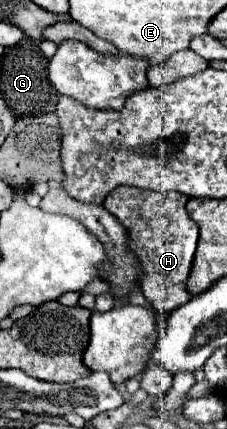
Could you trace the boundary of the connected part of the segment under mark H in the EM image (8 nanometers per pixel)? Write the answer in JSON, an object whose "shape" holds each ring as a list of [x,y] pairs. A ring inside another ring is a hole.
{"shape":[[[118,186],[104,200],[104,208],[116,216],[128,232],[128,250],[138,258],[142,270],[138,280],[142,294],[160,312],[172,312],[174,302],[190,300],[190,294],[186,292],[186,280],[198,242],[198,226],[190,220],[184,208],[186,202],[188,196],[180,192],[160,194],[134,186]]]}

